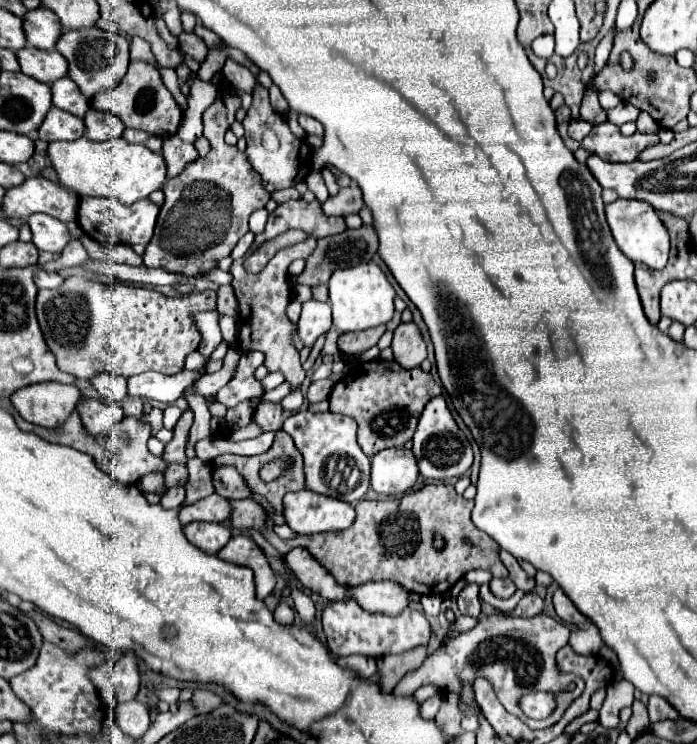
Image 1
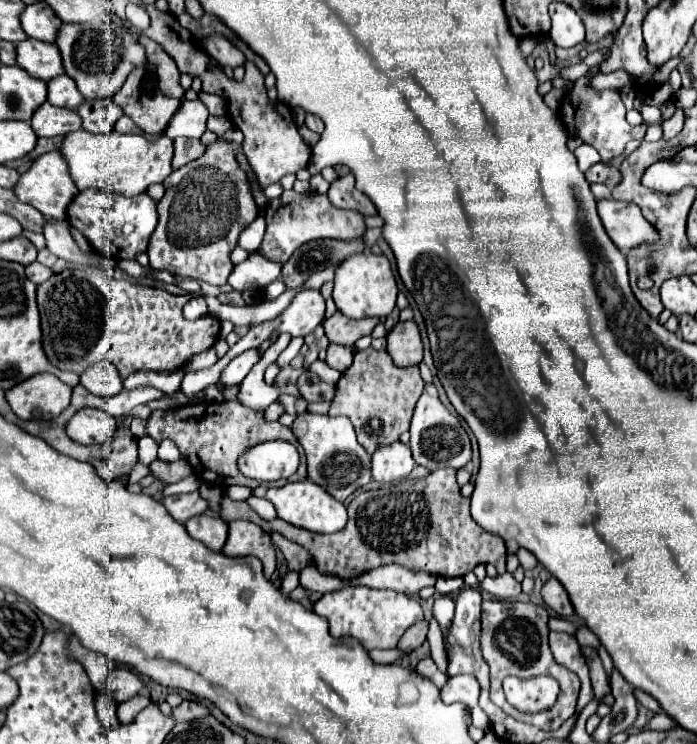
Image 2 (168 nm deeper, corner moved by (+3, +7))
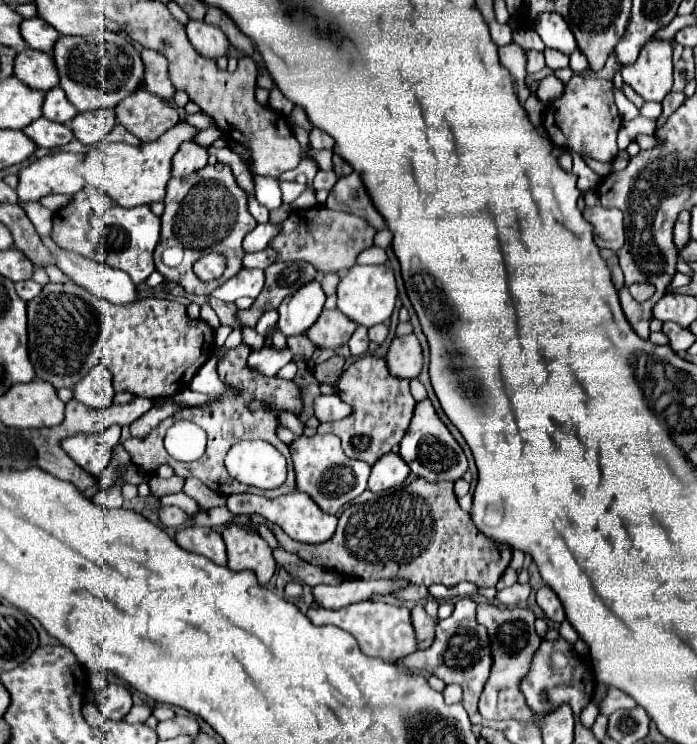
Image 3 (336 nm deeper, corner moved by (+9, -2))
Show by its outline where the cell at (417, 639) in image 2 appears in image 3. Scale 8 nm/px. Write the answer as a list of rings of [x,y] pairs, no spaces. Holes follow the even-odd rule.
[[[421,605],[413,607],[411,609],[411,623],[413,623],[413,629],[415,629],[415,635],[417,635],[417,647],[420,650],[425,650],[431,643],[433,643],[433,637],[435,637],[435,619],[427,617],[425,609]]]

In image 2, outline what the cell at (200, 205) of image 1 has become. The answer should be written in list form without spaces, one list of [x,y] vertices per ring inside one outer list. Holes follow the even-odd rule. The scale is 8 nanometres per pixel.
[[[217,140],[207,148],[207,152],[185,164],[179,170],[173,170],[169,178],[163,182],[165,196],[159,200],[159,224],[151,236],[149,242],[149,262],[153,270],[167,270],[173,276],[189,276],[213,286],[227,284],[227,276],[233,270],[231,264],[231,252],[237,246],[239,234],[259,216],[259,208],[251,196],[251,188],[247,182],[247,176],[239,168],[235,160],[235,146],[223,140]]]

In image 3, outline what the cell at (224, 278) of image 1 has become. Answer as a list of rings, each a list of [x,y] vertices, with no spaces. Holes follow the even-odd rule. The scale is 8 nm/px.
[[[241,269],[235,277],[227,279],[211,295],[221,301],[231,301],[231,303],[239,297],[255,299],[263,291],[263,285],[265,285],[265,271],[263,269]]]

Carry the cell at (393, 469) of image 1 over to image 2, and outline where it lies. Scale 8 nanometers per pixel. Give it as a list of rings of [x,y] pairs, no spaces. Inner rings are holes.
[[[393,442],[387,446],[381,446],[373,458],[373,478],[377,482],[395,482],[403,480],[411,474],[415,468],[415,460],[411,458],[409,444],[403,442]]]

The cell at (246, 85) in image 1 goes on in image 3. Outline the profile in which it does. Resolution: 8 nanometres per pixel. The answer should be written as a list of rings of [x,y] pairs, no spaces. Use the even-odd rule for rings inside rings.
[[[189,21],[187,37],[195,51],[207,59],[219,59],[229,55],[229,41],[223,31],[215,25],[207,25],[205,21]]]

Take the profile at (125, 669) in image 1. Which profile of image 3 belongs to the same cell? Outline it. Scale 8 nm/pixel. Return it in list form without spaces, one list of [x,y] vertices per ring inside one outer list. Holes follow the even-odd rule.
[[[109,683],[101,691],[95,691],[95,703],[101,709],[101,713],[113,721],[121,721],[133,705],[131,693],[127,691],[127,687],[117,683]]]

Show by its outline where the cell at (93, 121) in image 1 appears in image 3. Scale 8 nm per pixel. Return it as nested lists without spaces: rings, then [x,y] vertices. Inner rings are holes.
[[[99,109],[99,111],[85,111],[77,113],[75,119],[69,121],[69,127],[73,129],[75,137],[83,145],[97,145],[105,139],[105,135],[115,125],[115,113],[113,109]]]

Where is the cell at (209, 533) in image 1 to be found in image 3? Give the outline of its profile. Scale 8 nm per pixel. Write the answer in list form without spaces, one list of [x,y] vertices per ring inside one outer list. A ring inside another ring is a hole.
[[[185,527],[175,535],[175,541],[179,543],[179,547],[203,555],[217,565],[227,563],[225,543],[221,539],[221,533],[211,527]]]

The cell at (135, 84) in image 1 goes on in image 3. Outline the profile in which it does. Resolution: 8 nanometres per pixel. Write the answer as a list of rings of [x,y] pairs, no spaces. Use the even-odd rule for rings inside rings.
[[[137,89],[115,107],[115,119],[143,143],[149,143],[179,123],[179,113],[161,97]]]

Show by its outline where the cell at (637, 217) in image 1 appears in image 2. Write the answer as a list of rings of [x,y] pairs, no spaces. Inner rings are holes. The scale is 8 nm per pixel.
[[[613,198],[599,200],[597,212],[609,238],[623,254],[641,242],[657,240],[657,232],[645,222],[641,210],[633,202],[619,202]]]

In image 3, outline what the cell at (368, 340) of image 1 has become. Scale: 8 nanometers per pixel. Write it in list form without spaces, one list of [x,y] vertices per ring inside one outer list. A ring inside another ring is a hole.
[[[323,309],[321,317],[307,331],[307,337],[319,349],[331,349],[331,351],[335,351],[335,349],[347,345],[347,341],[351,339],[351,335],[355,333],[357,327],[359,327],[357,323],[353,323],[351,319],[347,319],[337,309],[333,309],[333,311]]]

